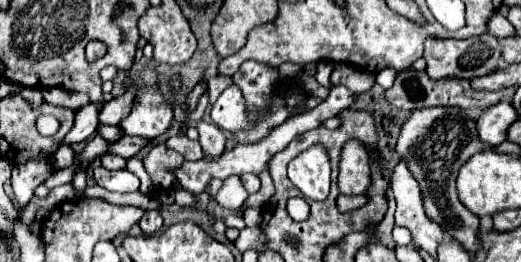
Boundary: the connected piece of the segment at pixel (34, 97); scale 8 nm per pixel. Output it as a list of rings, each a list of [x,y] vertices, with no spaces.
[[[24,87],[20,94],[33,106],[40,106],[44,102],[41,90],[37,87]]]

